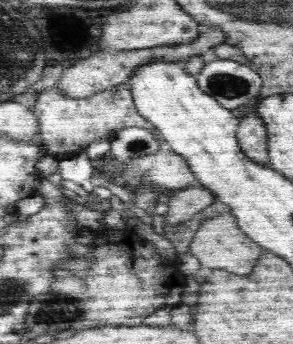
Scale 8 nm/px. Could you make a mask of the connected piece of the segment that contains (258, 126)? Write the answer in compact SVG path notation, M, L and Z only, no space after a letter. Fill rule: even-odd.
M254 112L239 120L237 139L240 149L244 155L248 156L248 159L261 165L268 165L266 123L262 122L262 119Z

